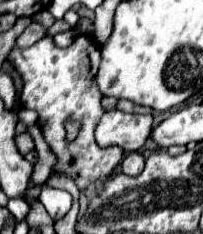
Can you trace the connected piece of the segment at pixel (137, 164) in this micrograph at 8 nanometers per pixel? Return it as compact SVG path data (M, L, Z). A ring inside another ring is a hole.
M140 151L128 153L128 155L124 157L120 169L122 169L122 173L126 173L126 175L138 175L138 173L142 173L142 169L144 169L144 155L142 155Z

